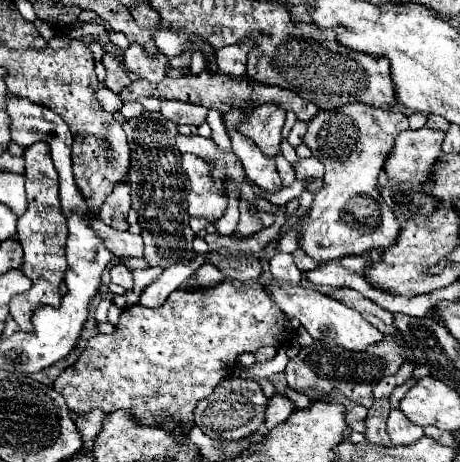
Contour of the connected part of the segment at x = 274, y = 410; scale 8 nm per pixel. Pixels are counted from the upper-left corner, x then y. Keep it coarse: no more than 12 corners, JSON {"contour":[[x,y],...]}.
{"contour":[[275,391],[263,427],[279,425],[295,409],[287,395]]}

